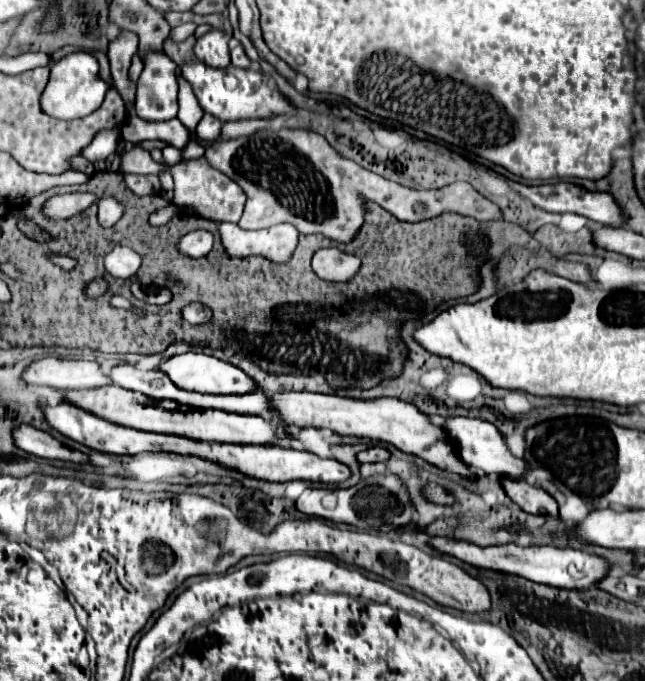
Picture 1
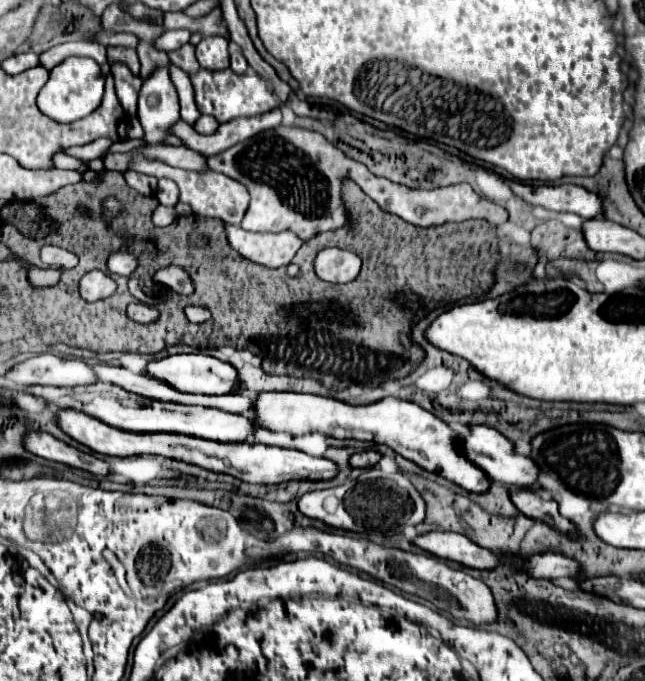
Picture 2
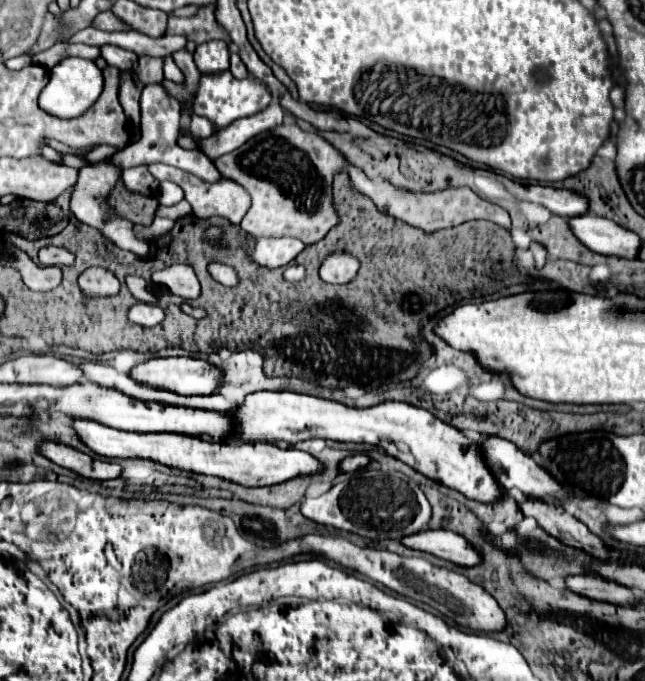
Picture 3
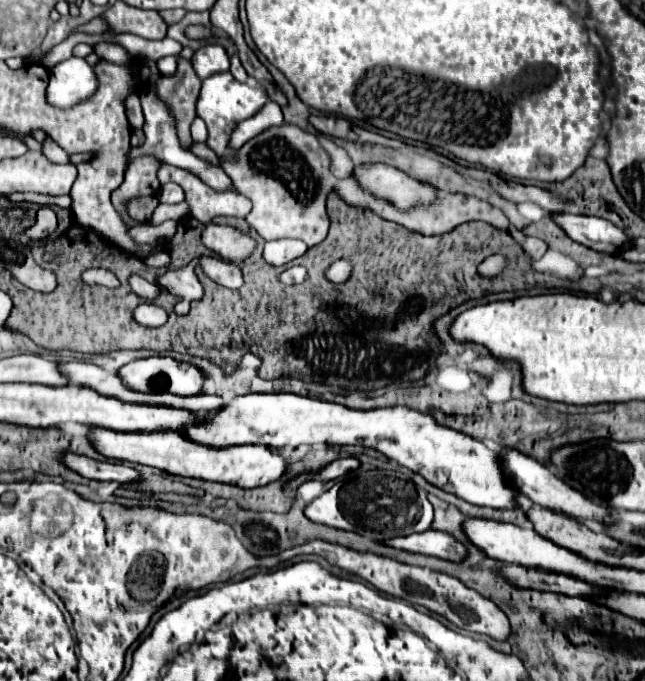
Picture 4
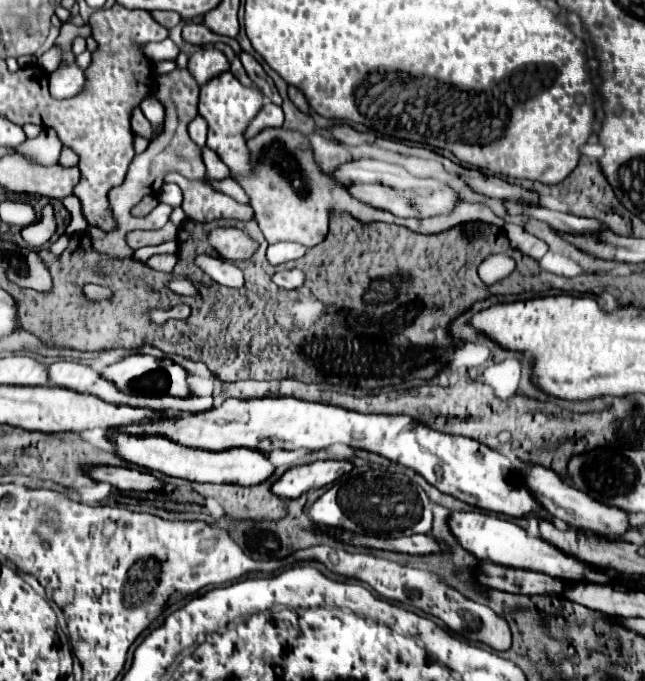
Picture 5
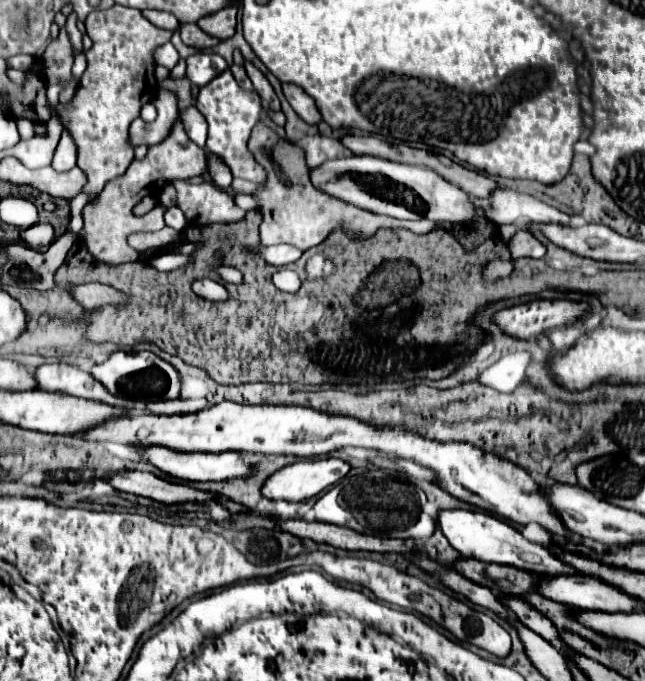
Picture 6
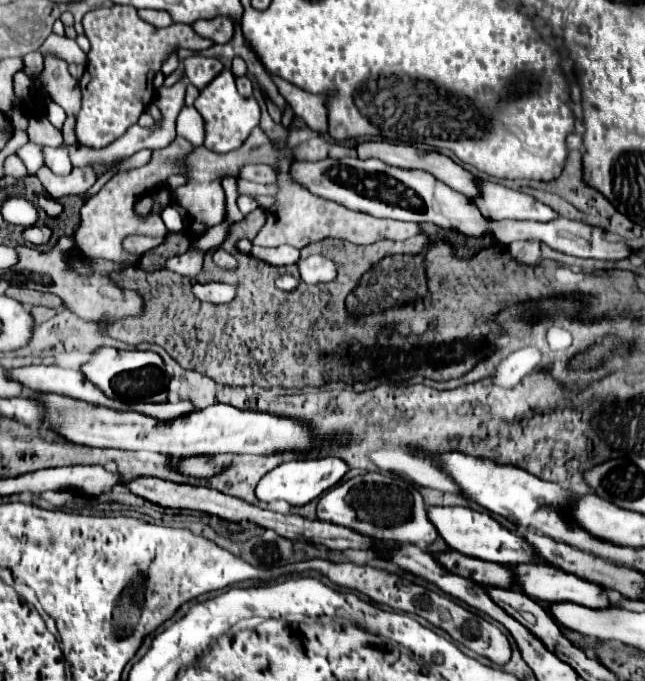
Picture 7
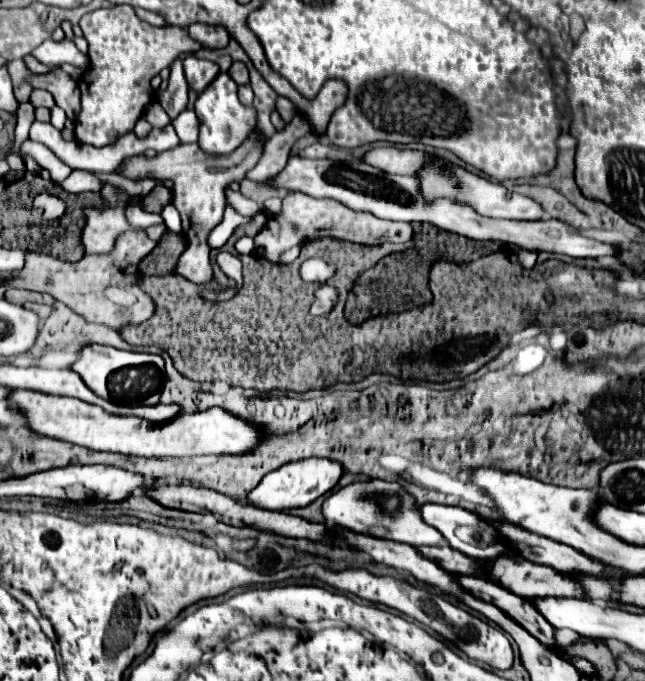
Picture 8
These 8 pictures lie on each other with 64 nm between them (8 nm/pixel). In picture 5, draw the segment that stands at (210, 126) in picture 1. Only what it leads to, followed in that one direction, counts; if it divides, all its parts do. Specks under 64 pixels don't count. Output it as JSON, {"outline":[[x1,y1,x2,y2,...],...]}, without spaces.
{"outline":[[200,114,190,120,188,132,190,132,190,138,192,138,200,148,204,148,204,144,206,144,206,122,204,122,204,118,202,118]]}

